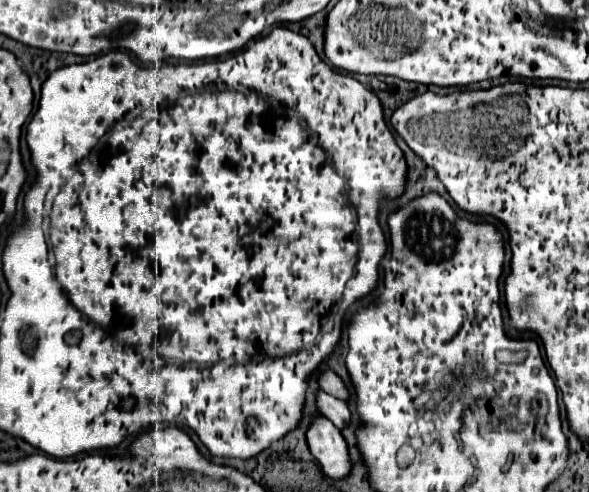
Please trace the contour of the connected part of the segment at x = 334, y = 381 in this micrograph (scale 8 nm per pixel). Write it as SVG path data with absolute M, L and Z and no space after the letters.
M324 370L324 372L322 372L322 376L320 376L320 386L322 386L322 390L324 390L326 394L332 394L334 398L340 398L340 400L344 400L344 402L350 400L350 390L348 390L348 386L346 386L344 380L342 380L338 374L334 374L332 370Z

